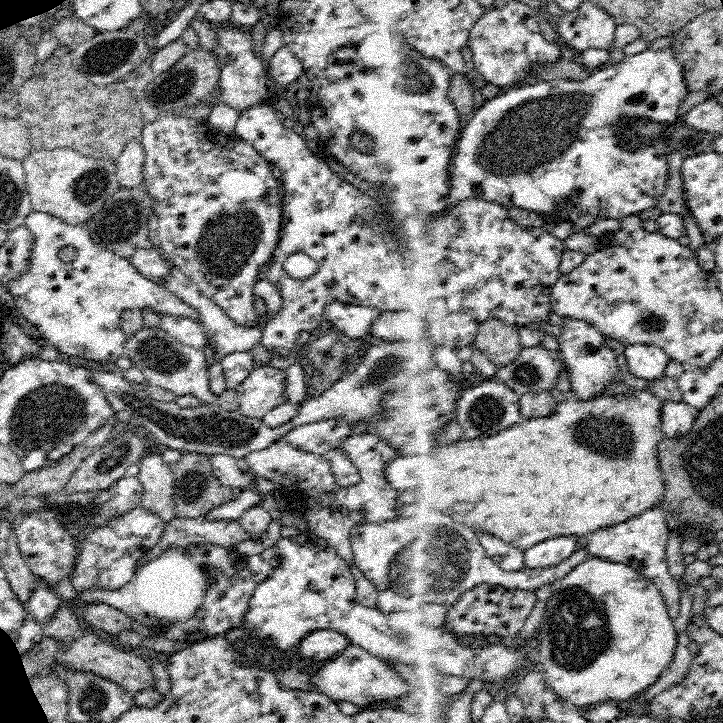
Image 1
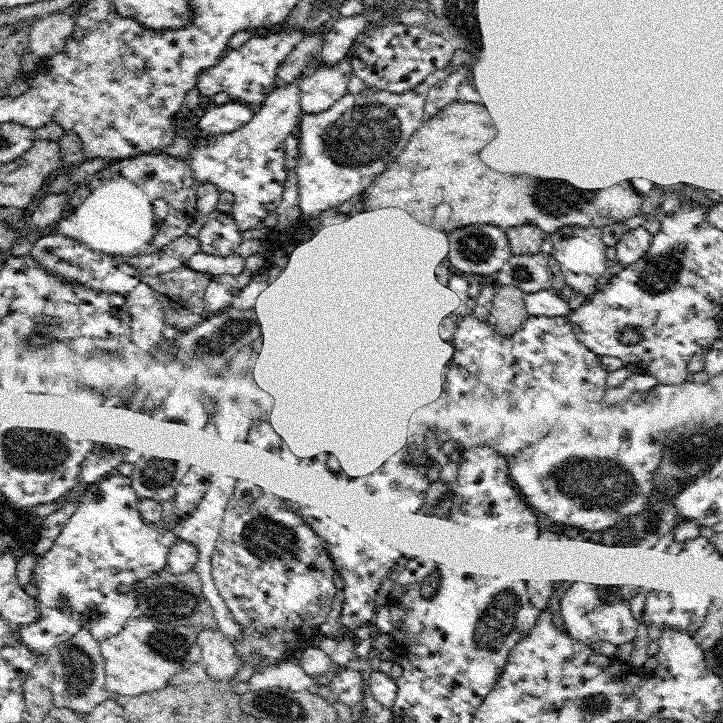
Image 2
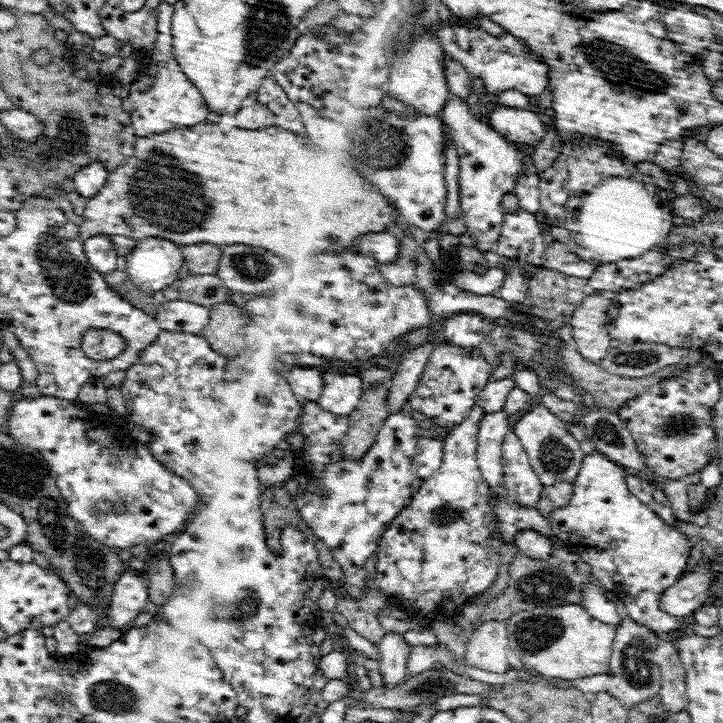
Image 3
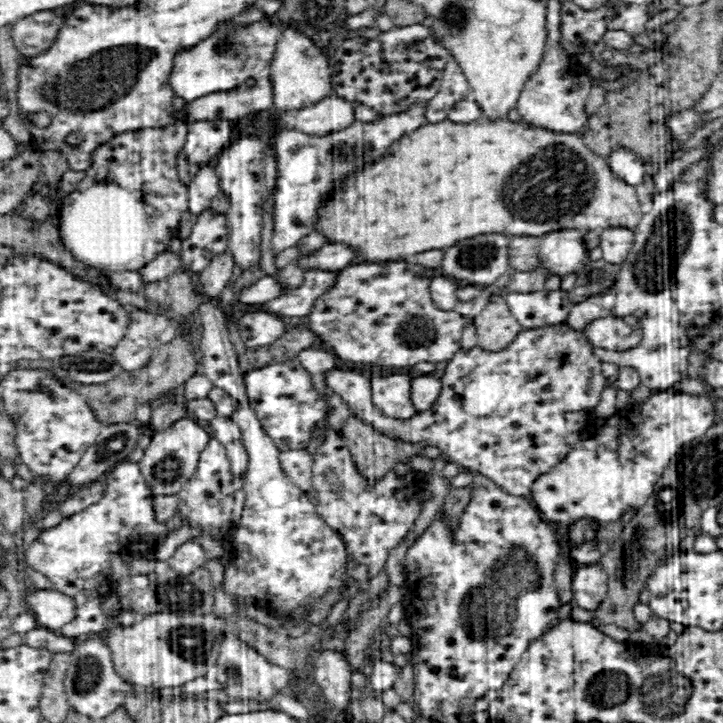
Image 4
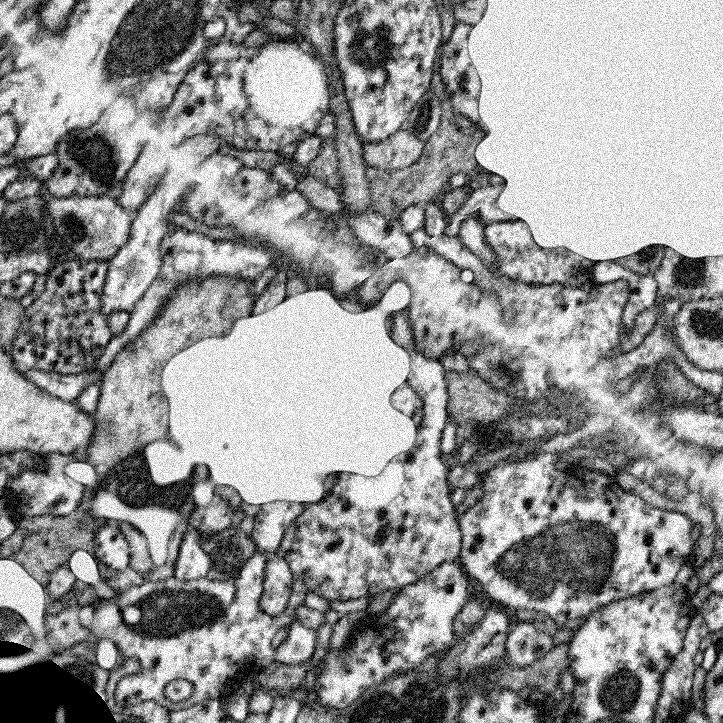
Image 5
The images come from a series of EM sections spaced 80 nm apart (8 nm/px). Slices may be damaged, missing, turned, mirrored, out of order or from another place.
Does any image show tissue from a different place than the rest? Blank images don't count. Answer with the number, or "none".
none

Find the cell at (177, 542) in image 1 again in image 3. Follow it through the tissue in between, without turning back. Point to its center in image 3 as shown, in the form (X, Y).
(558, 257)

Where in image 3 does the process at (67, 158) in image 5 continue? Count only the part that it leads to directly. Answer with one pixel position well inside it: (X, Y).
(501, 62)

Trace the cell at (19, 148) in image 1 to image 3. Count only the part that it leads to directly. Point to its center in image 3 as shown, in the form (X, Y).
(610, 718)

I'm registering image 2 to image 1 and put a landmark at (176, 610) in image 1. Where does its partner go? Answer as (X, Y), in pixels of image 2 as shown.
(111, 196)

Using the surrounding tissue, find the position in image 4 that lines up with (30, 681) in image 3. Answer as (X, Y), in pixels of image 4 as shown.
(689, 674)

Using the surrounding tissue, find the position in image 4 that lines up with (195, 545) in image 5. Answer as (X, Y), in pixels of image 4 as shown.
(596, 240)

